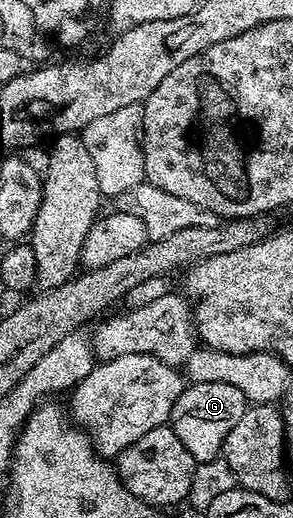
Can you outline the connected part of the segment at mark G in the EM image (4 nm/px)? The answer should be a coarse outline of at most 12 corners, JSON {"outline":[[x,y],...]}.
{"outline":[[229,382],[188,383],[169,426],[197,462],[222,453],[249,401]]}

